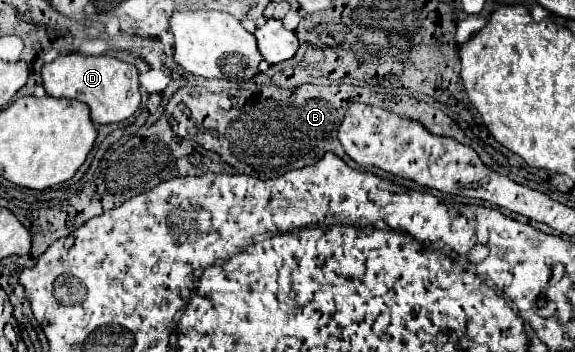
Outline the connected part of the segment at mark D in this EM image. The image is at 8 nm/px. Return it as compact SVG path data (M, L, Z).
M60 54L54 62L42 66L42 86L48 96L74 98L90 108L94 124L118 124L130 118L140 106L138 70L112 56Z

